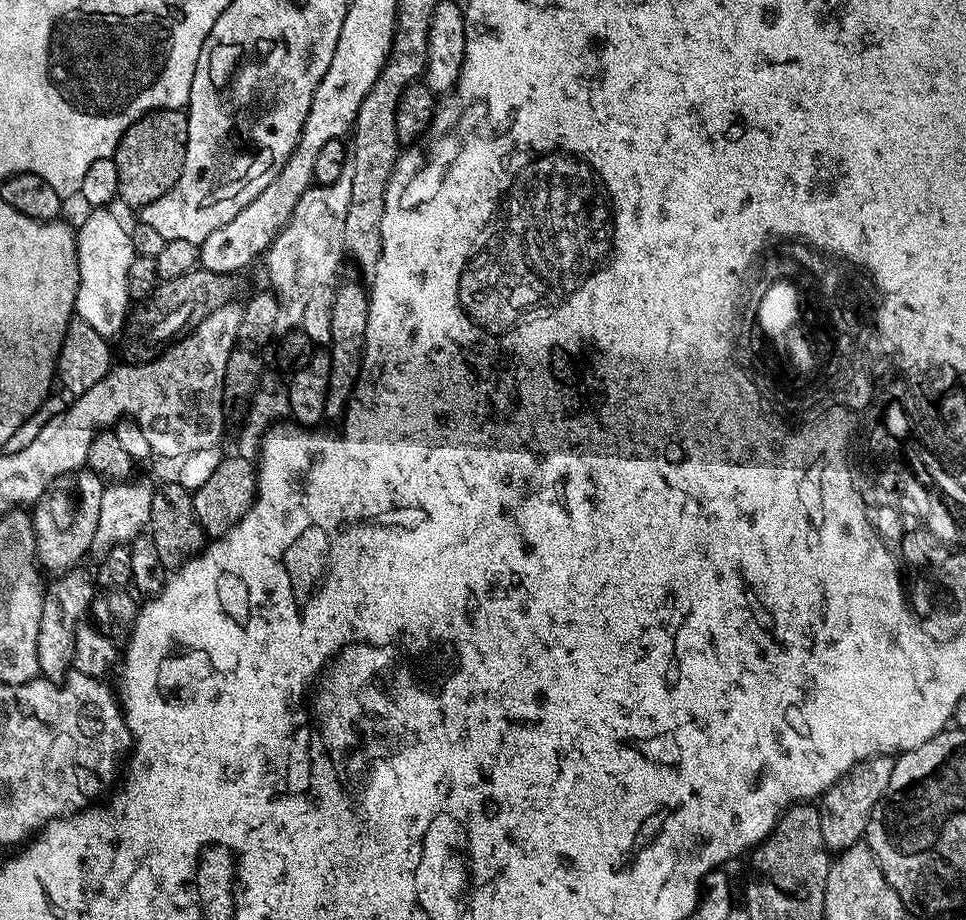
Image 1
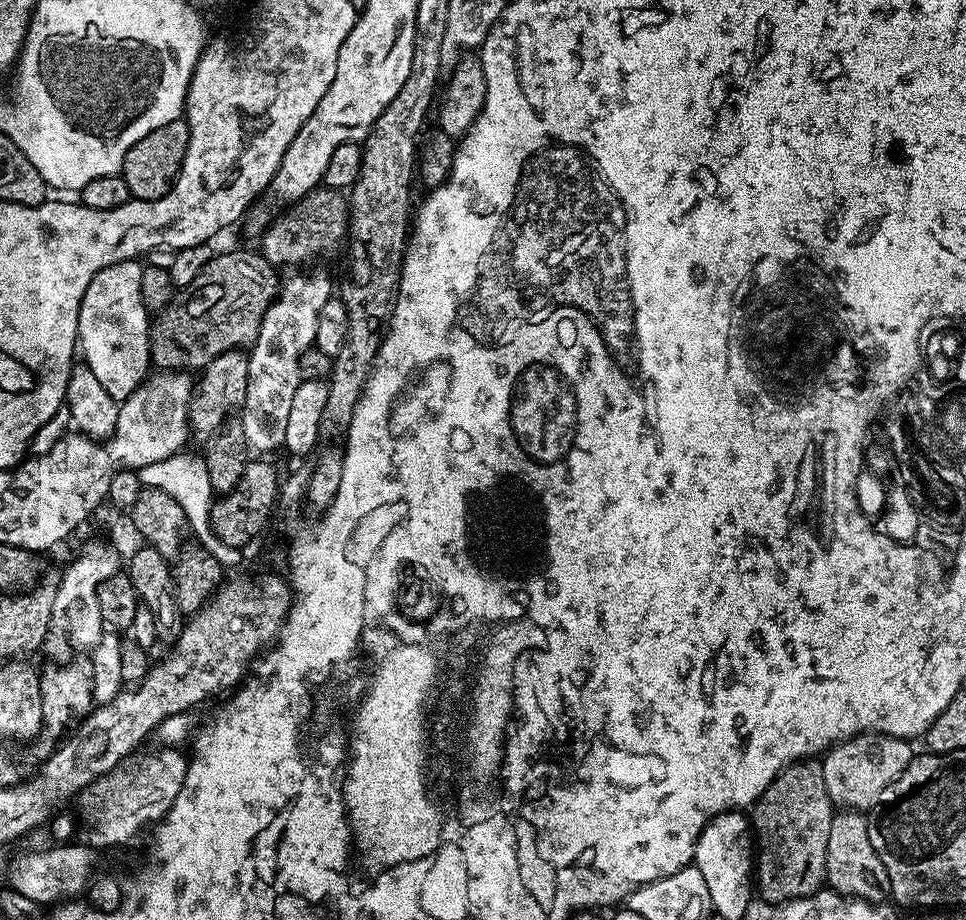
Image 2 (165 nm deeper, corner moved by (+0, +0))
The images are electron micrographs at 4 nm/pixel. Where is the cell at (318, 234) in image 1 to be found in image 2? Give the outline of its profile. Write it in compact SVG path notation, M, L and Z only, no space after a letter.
M296 270L293 276L284 276L276 301L268 307L258 330L258 338L250 345L248 357L248 381L246 382L246 398L238 419L245 430L245 440L249 449L256 454L272 454L275 448L284 448L286 438L286 422L290 419L290 405L294 402L294 394L301 382L300 359L306 350L316 343L318 334L318 314L327 300L333 299L334 284L324 272L308 272L312 270Z

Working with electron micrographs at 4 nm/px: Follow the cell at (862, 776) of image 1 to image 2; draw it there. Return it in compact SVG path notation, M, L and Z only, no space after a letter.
M861 732L858 736L851 736L848 740L841 740L833 744L822 756L822 779L826 781L826 794L830 794L833 805L840 810L870 810L882 795L882 790L890 786L910 766L914 749L909 741L902 736L887 736L881 732Z

